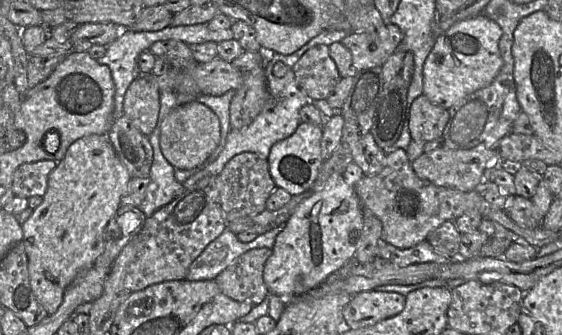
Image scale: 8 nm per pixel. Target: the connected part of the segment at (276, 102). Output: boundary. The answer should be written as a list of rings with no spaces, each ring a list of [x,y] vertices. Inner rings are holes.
[[[324,30],[322,33],[311,39],[307,44],[302,46],[299,50],[291,55],[284,55],[270,50],[264,51],[264,68],[267,79],[268,90],[271,94],[270,103],[267,103],[263,111],[254,119],[254,121],[247,127],[242,129],[230,129],[226,144],[223,150],[220,152],[215,161],[208,165],[205,169],[195,173],[189,179],[187,179],[183,185],[185,189],[192,187],[197,182],[201,181],[205,177],[218,176],[223,170],[227,162],[234,156],[242,152],[254,152],[264,159],[268,159],[271,148],[277,142],[291,136],[301,123],[300,110],[303,106],[313,103],[321,111],[321,113],[329,119],[336,114],[342,114],[342,110],[332,108],[327,100],[311,101],[306,95],[304,90],[300,88],[297,83],[294,74],[294,65],[302,57],[302,55],[317,45],[330,46],[333,43],[340,42],[343,38],[347,37],[350,33],[345,30]],[[278,63],[284,63],[286,65],[286,74],[283,77],[276,77],[273,74],[273,68]]]

